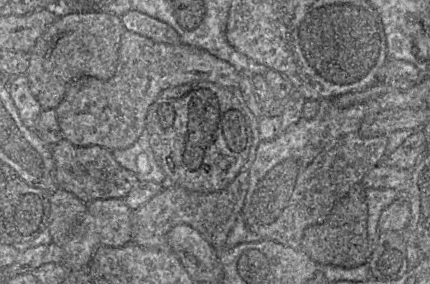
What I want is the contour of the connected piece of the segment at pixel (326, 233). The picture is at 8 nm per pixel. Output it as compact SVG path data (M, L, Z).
M360 183L355 184L335 203L324 222L305 229L301 249L318 265L331 264L353 268L365 264L372 253L367 235L367 218L365 191Z

